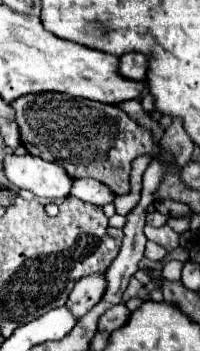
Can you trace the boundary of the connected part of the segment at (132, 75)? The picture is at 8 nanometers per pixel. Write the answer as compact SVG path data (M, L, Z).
M128 53L120 57L120 73L134 81L144 81L148 71L148 57L144 53Z

